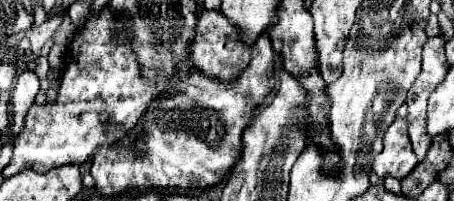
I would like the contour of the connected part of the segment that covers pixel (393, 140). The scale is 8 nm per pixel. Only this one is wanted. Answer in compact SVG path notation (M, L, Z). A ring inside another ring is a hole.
M395 118L389 130L385 132L383 144L385 144L383 152L375 156L373 172L379 178L393 176L403 180L417 166L417 158L413 154L413 148L407 136L407 120Z

